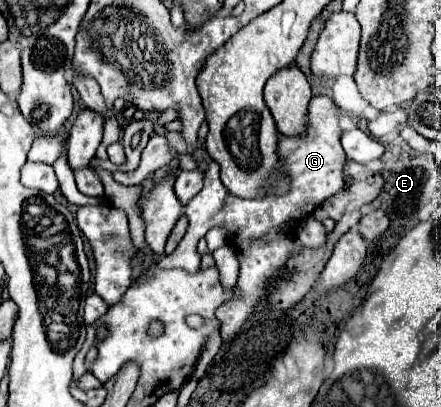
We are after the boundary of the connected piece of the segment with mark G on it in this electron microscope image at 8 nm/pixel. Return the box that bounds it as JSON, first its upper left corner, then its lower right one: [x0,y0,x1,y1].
[156,97,346,339]

